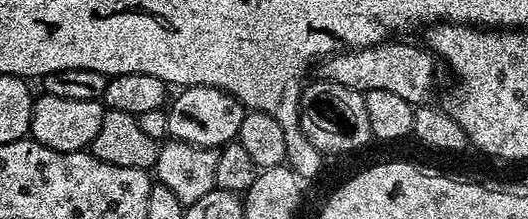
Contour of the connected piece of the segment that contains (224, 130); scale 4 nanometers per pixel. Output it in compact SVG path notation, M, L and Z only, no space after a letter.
M187 85L179 88L175 93L178 94L175 97L173 94L166 109L167 138L196 147L216 150L231 144L237 138L240 123L244 123L248 110L235 97L229 97L222 89L207 85Z

